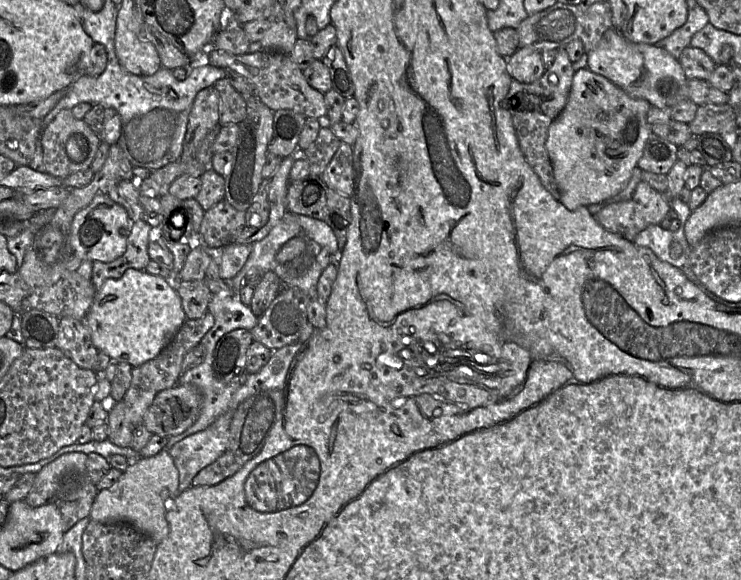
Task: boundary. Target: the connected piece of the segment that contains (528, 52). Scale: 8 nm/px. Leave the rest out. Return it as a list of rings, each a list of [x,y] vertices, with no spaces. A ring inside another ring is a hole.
[[[520,47],[507,58],[507,68],[512,79],[521,83],[535,82],[546,70],[541,52],[529,47]]]

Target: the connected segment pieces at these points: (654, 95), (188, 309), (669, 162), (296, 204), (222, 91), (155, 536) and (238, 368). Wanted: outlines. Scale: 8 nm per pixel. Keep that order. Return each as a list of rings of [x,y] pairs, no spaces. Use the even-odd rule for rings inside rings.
[[[614,27],[608,29],[596,48],[588,52],[587,68],[607,78],[630,97],[647,100],[651,106],[671,108],[689,99],[688,79],[678,59],[655,44],[632,43]]]
[[[174,272],[166,278],[167,283],[177,290],[181,298],[183,311],[189,320],[200,319],[208,312],[212,293],[203,281],[181,281]]]
[[[652,133],[637,166],[644,171],[666,175],[678,160],[678,148],[673,143]]]
[[[309,175],[305,179],[289,182],[286,207],[290,213],[326,222],[337,237],[341,259],[351,222],[349,197],[329,188],[321,176]]]
[[[226,77],[216,81],[213,87],[219,94],[219,125],[239,124],[247,113],[247,104],[242,95]]]
[[[163,449],[155,456],[139,458],[127,467],[114,485],[98,491],[90,518],[104,524],[126,522],[156,544],[160,543],[169,533],[166,511],[180,493],[179,472],[168,451]]]
[[[236,329],[221,337],[212,354],[214,377],[228,383],[245,374],[246,352],[252,342],[252,334],[247,329]]]

